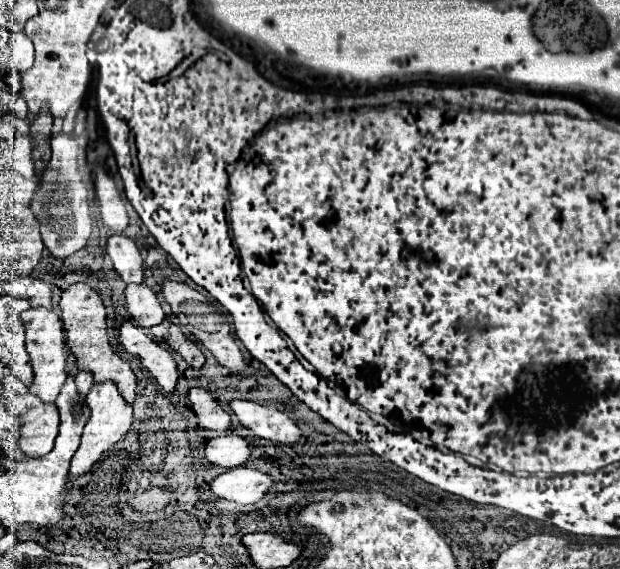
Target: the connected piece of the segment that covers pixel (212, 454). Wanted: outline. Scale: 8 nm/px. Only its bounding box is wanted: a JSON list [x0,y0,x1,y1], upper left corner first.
[203,435,251,469]

